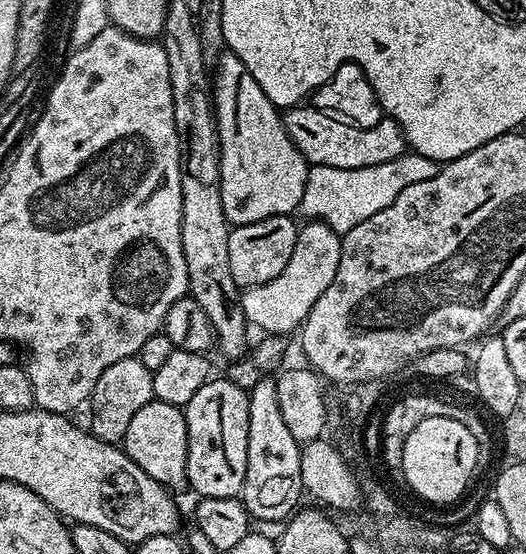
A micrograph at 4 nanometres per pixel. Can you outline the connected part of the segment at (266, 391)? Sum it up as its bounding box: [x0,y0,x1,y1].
[240,379,304,523]

